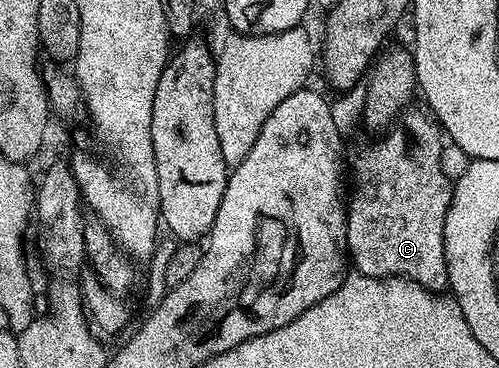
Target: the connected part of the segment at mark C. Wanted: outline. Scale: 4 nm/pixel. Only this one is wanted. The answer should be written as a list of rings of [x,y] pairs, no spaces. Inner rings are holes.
[[[409,110],[398,125],[380,137],[385,139],[370,144],[356,159],[356,184],[351,184],[350,198],[347,200],[348,254],[351,266],[359,274],[375,279],[409,279],[422,285],[427,291],[440,293],[448,287],[444,226],[454,183],[446,177],[446,173],[442,173],[442,149],[445,140],[442,138],[440,124],[431,114],[416,110]],[[406,129],[412,133],[408,147],[402,135]]]

